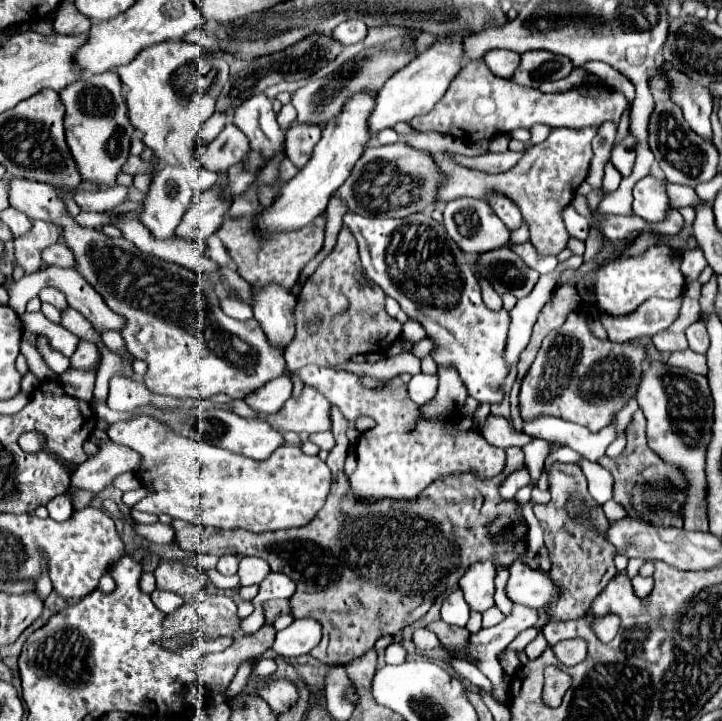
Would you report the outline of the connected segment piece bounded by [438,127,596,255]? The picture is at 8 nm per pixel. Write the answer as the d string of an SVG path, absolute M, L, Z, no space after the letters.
M586 127L582 131L572 129L552 129L548 139L540 145L534 145L526 151L526 155L506 173L498 175L486 175L476 169L458 165L450 153L444 153L442 171L448 175L446 183L438 191L438 201L450 201L458 197L476 197L484 199L488 189L502 191L504 195L510 195L514 203L518 203L522 217L530 225L530 243L540 255L558 255L568 245L568 231L562 219L562 211L570 205L574 199L576 189L580 183L588 177L590 159L592 159L592 147L590 141L596 135L596 127Z

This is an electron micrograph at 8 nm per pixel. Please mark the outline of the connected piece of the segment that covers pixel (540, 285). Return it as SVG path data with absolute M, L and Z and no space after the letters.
M573 255L568 260L560 262L554 273L542 275L538 279L536 287L532 289L532 293L528 297L520 299L514 305L514 309L510 311L512 323L510 323L508 345L506 345L506 351L504 351L504 359L506 359L508 367L516 365L520 351L528 345L532 327L536 323L536 317L538 317L542 305L546 303L546 299L550 297L550 291L554 289L556 281L561 280L561 275L566 269L576 270L581 266L583 261L583 256Z

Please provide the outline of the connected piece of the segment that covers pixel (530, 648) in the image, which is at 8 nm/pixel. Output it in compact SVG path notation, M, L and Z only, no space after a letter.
M540 633L532 643L528 643L528 645L526 645L526 649L524 649L524 651L526 651L528 659L536 659L538 655L542 655L542 653L544 653L544 649L546 649L546 647L548 647L548 641L546 641L546 639L544 639L544 635Z

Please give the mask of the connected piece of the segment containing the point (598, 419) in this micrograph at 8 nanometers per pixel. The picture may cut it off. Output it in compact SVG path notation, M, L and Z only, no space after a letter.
M572 311L566 323L560 329L548 333L542 341L542 347L520 387L520 415L524 421L532 421L538 415L552 415L576 425L584 425L590 431L600 431L602 427L614 423L616 413L624 409L628 401L628 389L630 397L636 395L642 381L642 371L646 367L646 355L648 349L642 343L612 343L608 339L598 339L590 331L586 315L580 311Z

